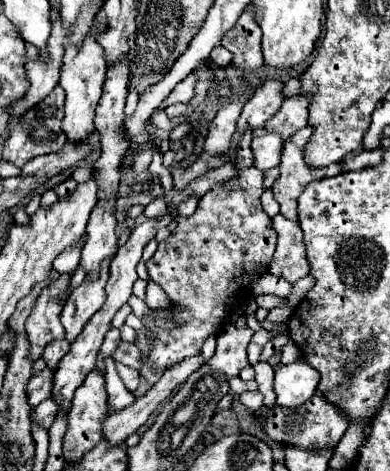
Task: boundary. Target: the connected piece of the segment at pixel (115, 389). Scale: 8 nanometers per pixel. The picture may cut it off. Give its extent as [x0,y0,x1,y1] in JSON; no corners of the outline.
[104,356,136,414]

